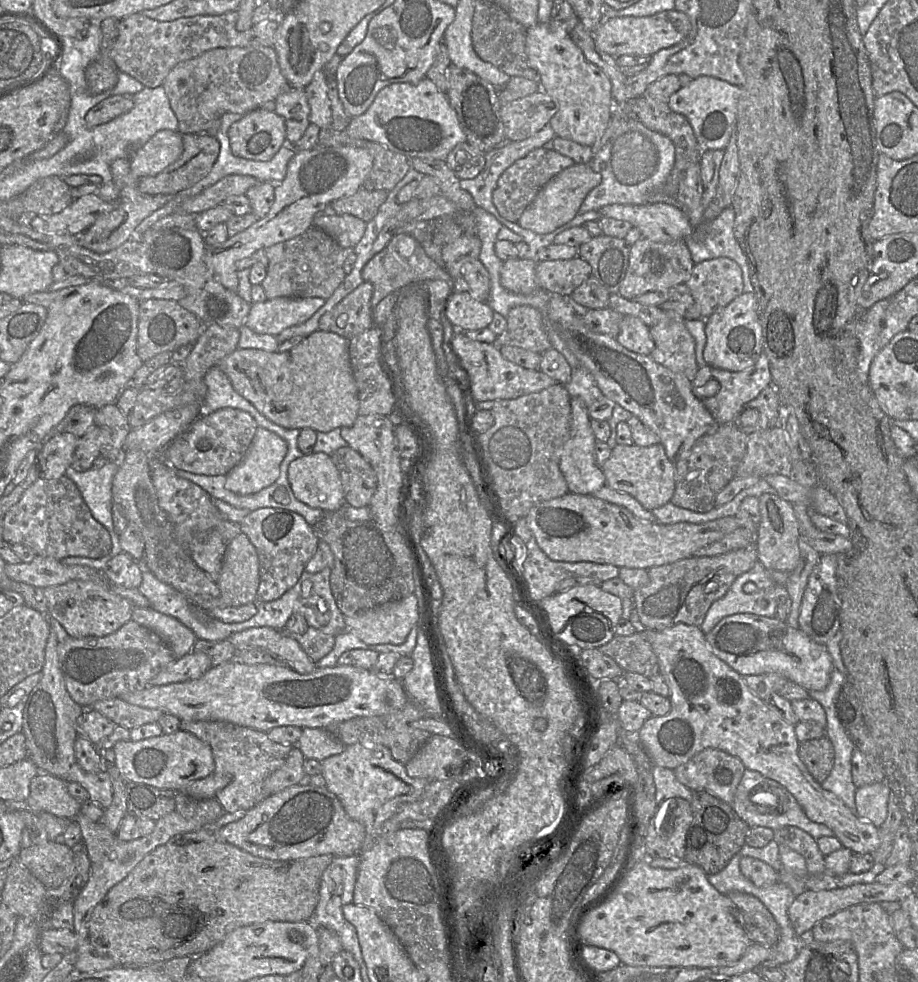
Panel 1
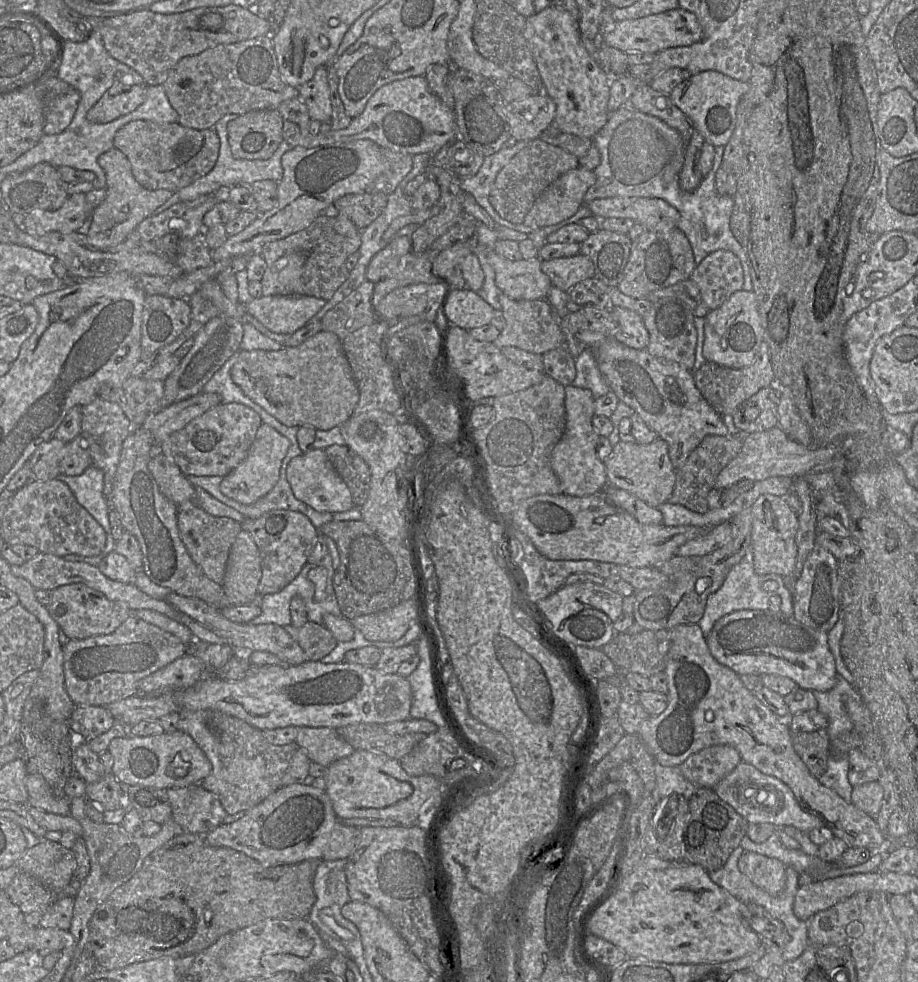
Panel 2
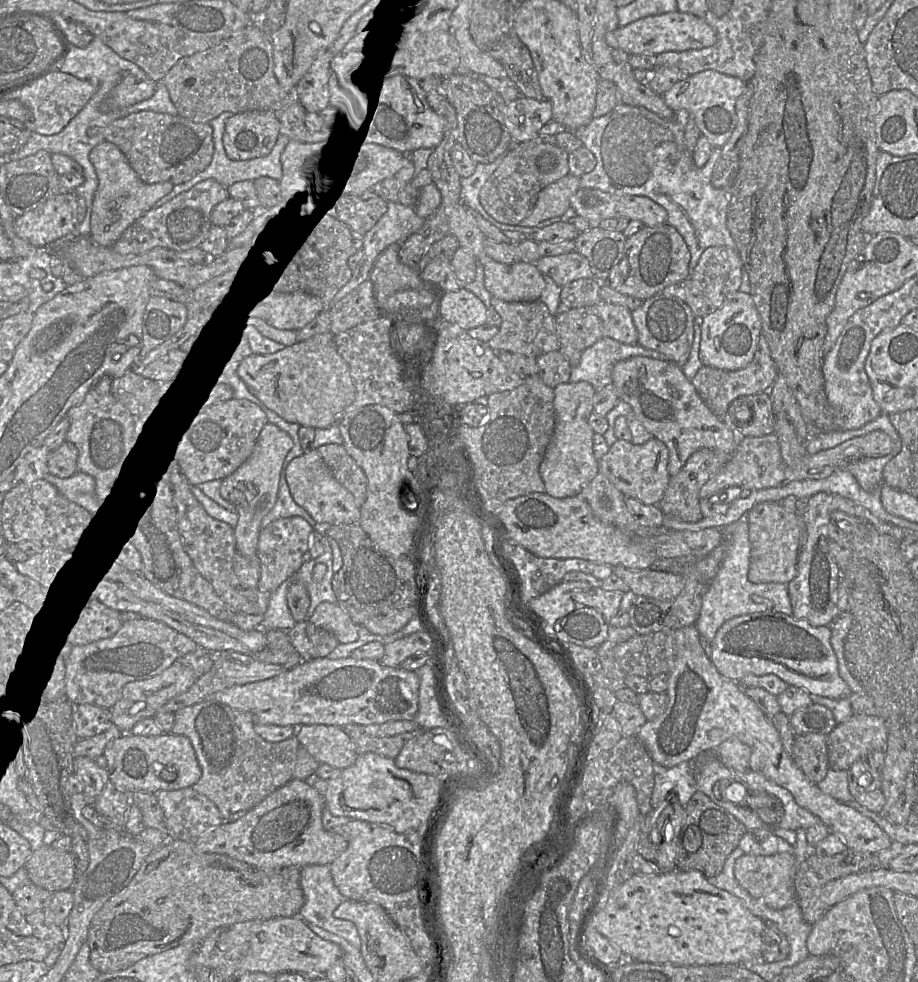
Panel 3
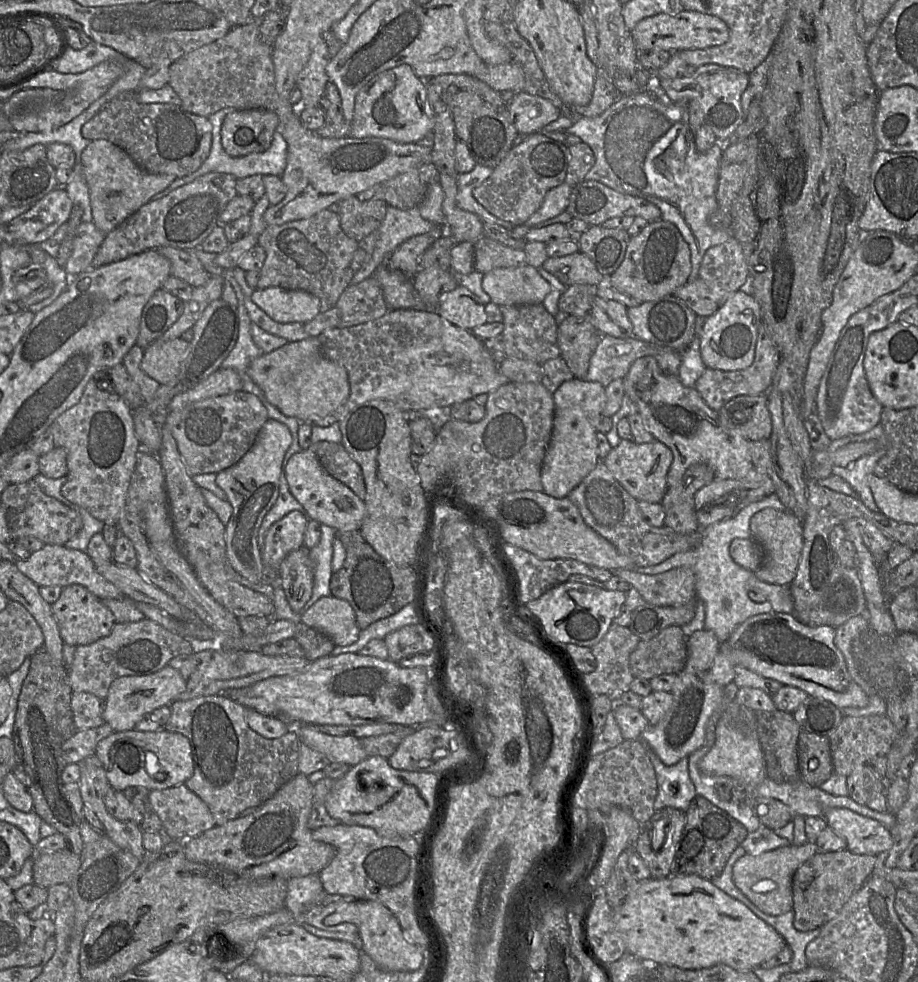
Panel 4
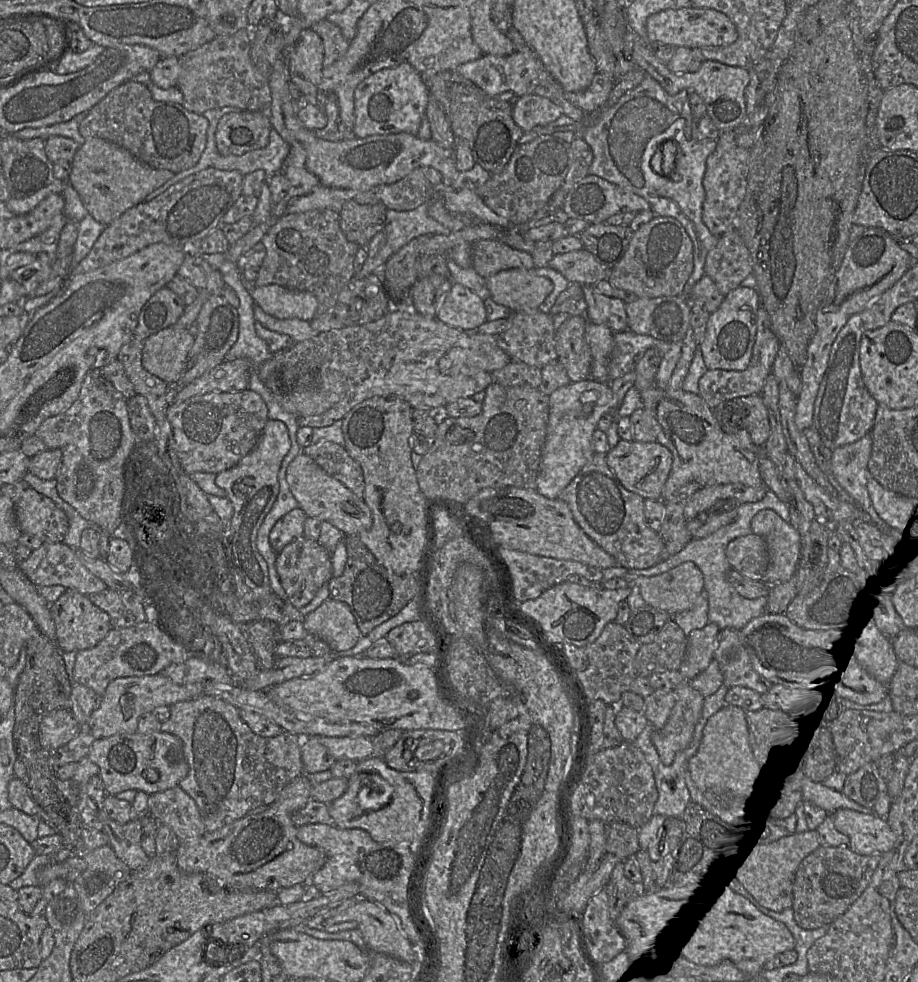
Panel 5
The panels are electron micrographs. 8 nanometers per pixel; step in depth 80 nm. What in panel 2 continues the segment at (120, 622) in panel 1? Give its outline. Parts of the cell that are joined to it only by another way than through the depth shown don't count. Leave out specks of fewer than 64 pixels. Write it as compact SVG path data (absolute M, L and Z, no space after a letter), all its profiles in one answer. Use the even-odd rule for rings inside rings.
M83 583L67 584L52 590L47 608L70 640L110 634L132 614L126 605L108 599L102 592Z

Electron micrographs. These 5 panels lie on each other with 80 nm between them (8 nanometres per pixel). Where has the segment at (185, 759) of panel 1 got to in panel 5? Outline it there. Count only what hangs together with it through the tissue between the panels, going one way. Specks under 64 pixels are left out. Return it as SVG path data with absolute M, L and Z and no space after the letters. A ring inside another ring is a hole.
M161 730L151 733L118 733L108 738L95 739L87 758L99 767L99 775L107 795L134 789L148 795L179 786L189 773L183 758L183 743L177 736ZM176 751L177 762L170 762L168 754Z

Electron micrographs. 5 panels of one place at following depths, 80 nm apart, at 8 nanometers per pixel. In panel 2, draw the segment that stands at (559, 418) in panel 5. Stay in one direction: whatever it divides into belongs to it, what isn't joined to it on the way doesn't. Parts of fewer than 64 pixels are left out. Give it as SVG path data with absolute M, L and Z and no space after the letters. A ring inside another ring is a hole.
M573 385L565 386L565 429L550 456L550 466L559 479L562 494L574 497L589 496L603 493L608 485L604 462L596 453L600 435L592 425L595 416L594 401L590 390Z

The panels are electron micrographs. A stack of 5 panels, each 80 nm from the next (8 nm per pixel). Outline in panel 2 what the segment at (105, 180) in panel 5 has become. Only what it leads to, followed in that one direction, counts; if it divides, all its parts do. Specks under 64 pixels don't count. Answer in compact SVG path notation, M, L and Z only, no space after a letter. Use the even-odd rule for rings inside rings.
M116 147L98 157L98 164L106 175L106 196L92 211L92 223L85 235L97 248L109 248L126 240L128 235L154 211L163 205L174 192L166 189L148 190L134 177L126 155Z

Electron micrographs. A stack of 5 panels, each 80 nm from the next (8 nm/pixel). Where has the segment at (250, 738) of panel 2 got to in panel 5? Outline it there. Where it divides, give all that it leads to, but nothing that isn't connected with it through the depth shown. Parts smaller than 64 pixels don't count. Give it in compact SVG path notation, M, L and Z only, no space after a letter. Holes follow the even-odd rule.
M201 695L196 698L184 701L178 701L170 706L170 717L161 723L160 730L173 734L181 739L183 743L183 758L189 766L189 773L179 786L196 802L198 811L201 815L206 832L214 832L240 818L248 815L248 812L261 805L271 805L279 796L283 788L303 773L303 763L301 756L302 739L300 736L282 731L280 734L270 738L264 738L255 734L250 727L241 719L239 709L213 695Z

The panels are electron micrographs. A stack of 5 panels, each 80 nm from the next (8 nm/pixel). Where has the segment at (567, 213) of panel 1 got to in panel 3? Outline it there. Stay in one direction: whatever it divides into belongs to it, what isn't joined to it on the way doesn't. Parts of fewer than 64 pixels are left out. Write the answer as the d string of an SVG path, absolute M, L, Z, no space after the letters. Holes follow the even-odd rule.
M568 174L563 178L559 179L558 181L550 184L546 188L544 188L538 195L538 199L536 204L530 214L521 221L519 224L512 224L512 225L519 225L524 227L533 227L538 225L540 222L551 219L554 217L562 216L570 207L570 200L571 197L581 188L581 179L580 177L573 176Z

